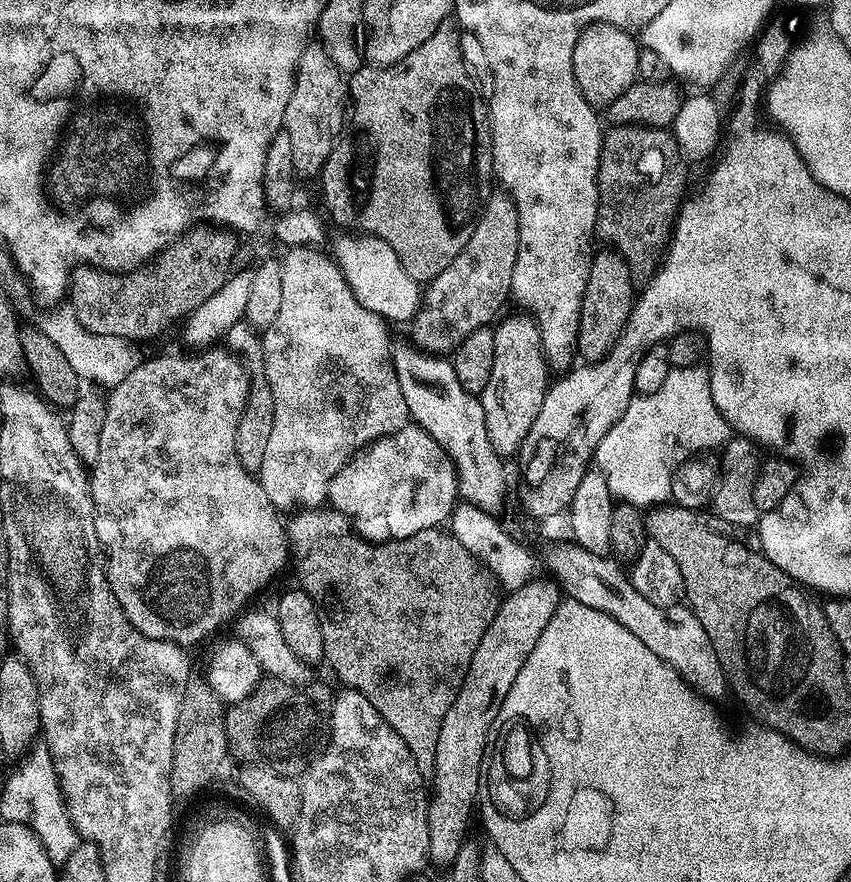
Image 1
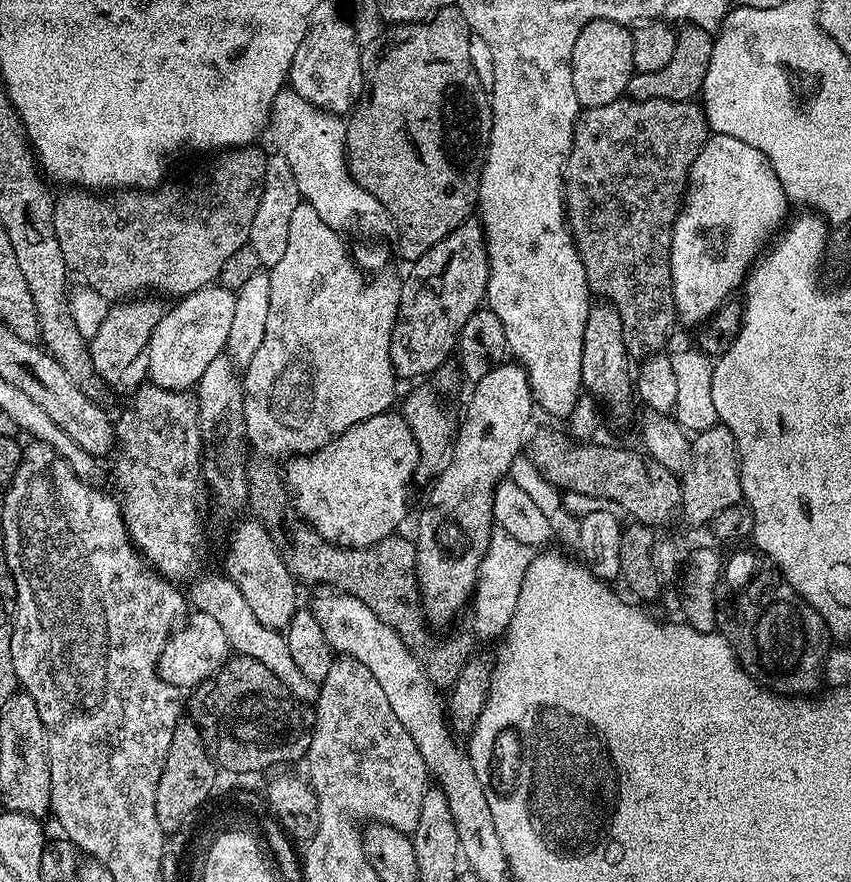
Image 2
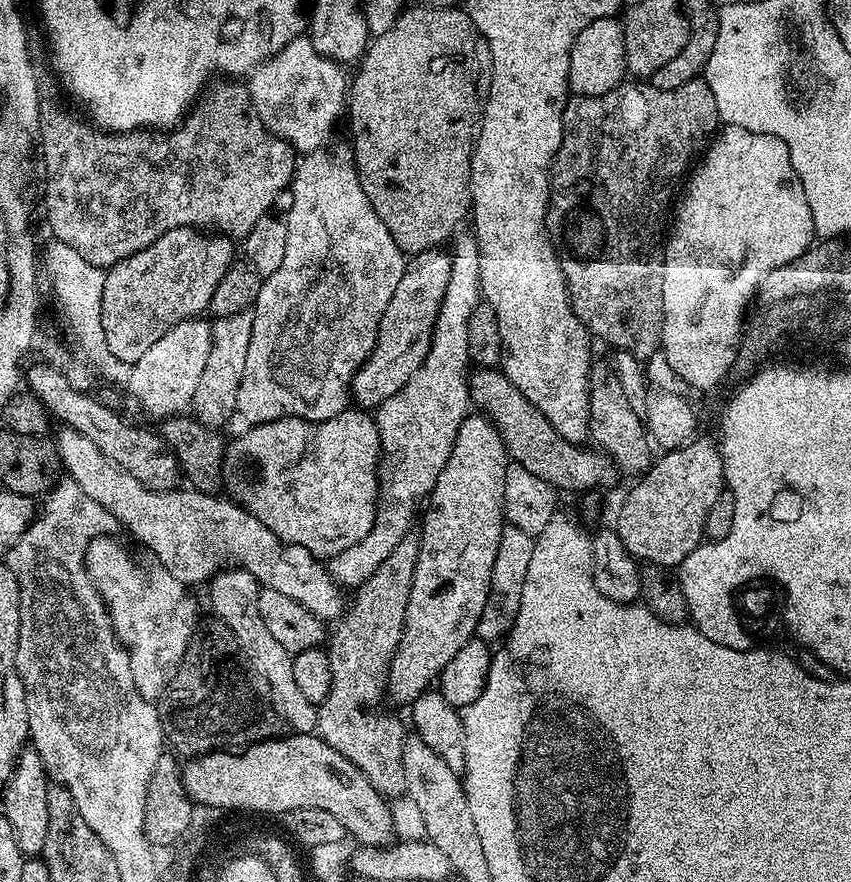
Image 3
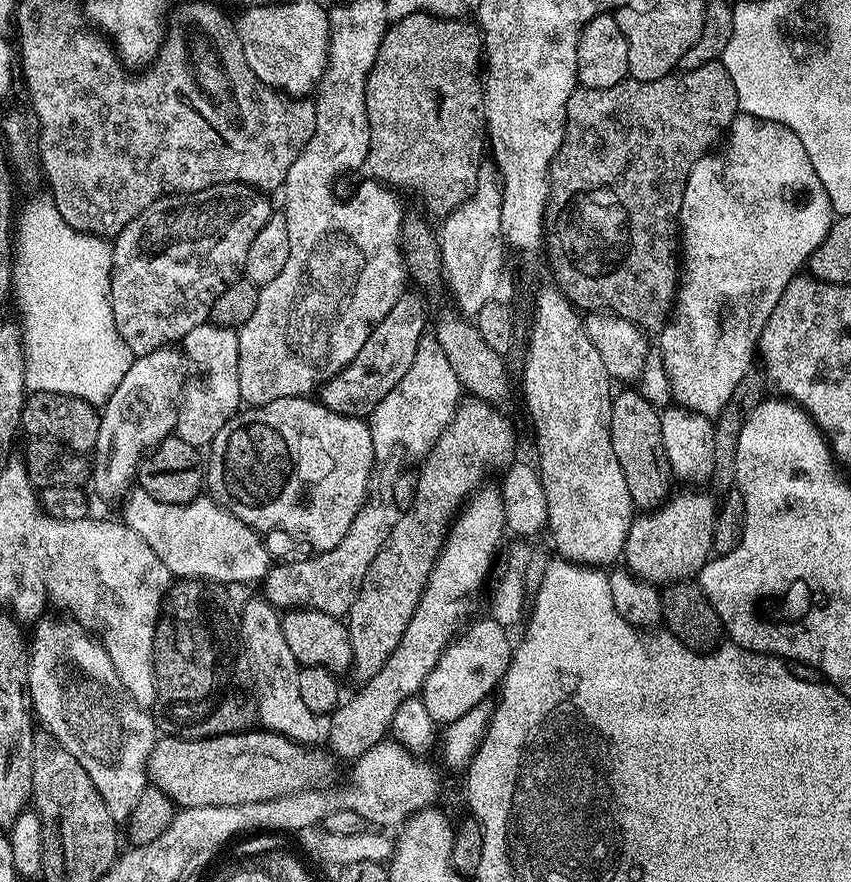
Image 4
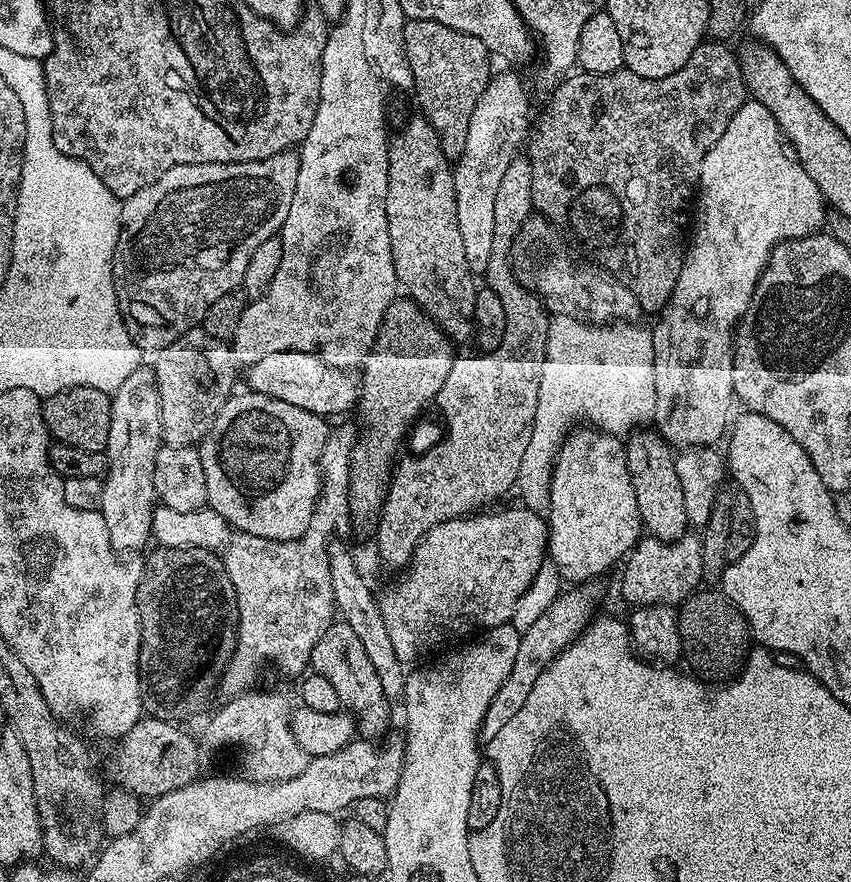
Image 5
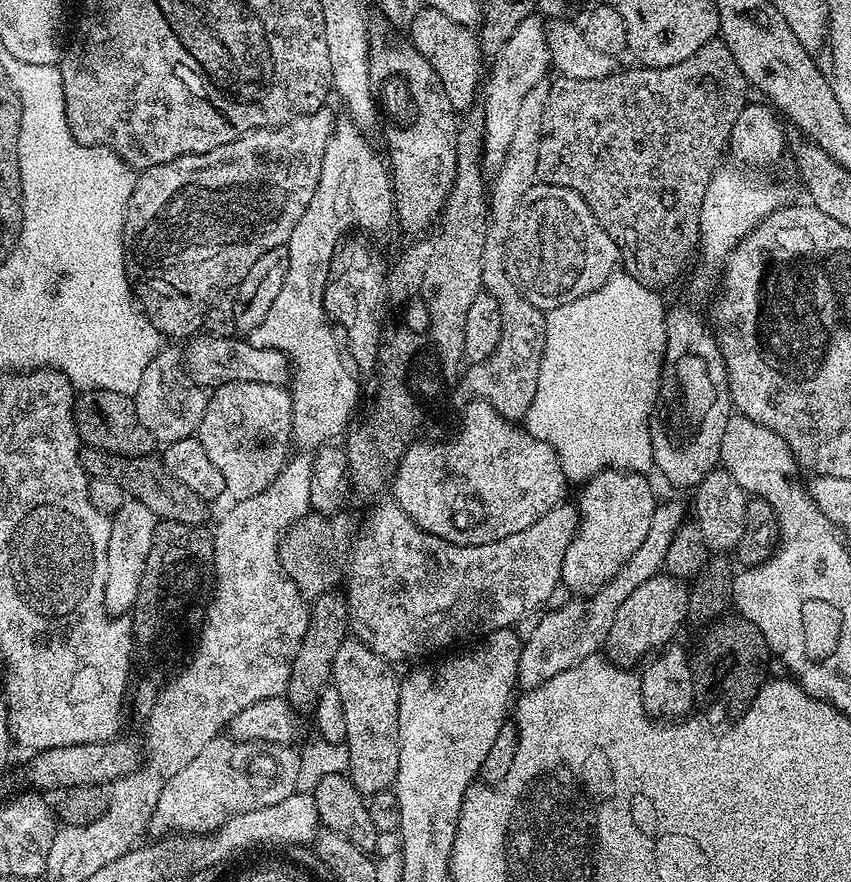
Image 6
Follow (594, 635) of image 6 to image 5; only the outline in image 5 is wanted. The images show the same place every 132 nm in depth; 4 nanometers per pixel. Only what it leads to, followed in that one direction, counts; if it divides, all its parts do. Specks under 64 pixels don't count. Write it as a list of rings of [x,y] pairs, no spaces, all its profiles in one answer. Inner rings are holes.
[[[584,582],[579,586],[569,587],[572,588],[569,592],[568,589],[561,591],[557,599],[543,609],[545,612],[538,613],[529,622],[528,629],[525,627],[521,631],[518,654],[514,654],[514,666],[510,674],[506,674],[506,682],[498,686],[498,694],[494,694],[484,715],[480,727],[481,741],[493,740],[498,730],[502,730],[502,726],[506,726],[506,722],[510,722],[510,718],[514,718],[514,714],[522,710],[522,702],[526,702],[526,694],[530,694],[534,682],[538,682],[538,674],[542,674],[545,666],[554,662],[558,654],[562,654],[570,645],[575,644],[580,633],[592,623],[598,612],[596,603],[600,600],[600,592],[596,586],[595,583]]]

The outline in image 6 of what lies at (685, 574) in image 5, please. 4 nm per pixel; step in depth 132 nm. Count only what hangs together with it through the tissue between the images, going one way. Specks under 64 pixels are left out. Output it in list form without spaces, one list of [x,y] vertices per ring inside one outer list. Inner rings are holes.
[[[657,574],[642,582],[642,586],[618,606],[618,618],[614,618],[614,626],[610,626],[610,634],[604,639],[607,659],[621,668],[631,669],[636,666],[632,664],[639,665],[657,650],[671,645],[672,635],[679,630],[680,623],[683,625],[688,619],[688,589],[685,581],[667,574]]]

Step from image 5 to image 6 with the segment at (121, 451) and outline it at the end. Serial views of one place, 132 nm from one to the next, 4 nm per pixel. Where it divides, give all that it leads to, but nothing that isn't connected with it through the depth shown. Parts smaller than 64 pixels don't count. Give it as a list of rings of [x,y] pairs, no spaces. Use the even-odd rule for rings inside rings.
[[[125,499],[124,505],[111,517],[110,546],[106,550],[106,590],[104,605],[108,615],[124,616],[131,613],[136,605],[138,590],[144,583],[146,558],[150,554],[150,542],[154,542],[154,530],[157,526],[155,514],[142,502]]]

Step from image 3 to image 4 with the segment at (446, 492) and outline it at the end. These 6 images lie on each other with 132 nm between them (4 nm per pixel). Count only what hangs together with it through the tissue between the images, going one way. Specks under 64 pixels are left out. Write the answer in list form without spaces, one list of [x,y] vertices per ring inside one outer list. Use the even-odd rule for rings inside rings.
[[[493,489],[483,492],[481,491],[452,521],[444,547],[440,549],[440,556],[424,587],[422,598],[410,618],[410,626],[406,626],[406,634],[402,634],[402,642],[398,642],[394,654],[384,663],[382,670],[378,670],[376,676],[369,676],[363,681],[364,685],[361,686],[357,696],[352,696],[349,700],[347,697],[346,702],[341,703],[340,707],[331,713],[330,719],[327,721],[327,725],[332,730],[331,743],[336,745],[336,755],[345,761],[356,761],[366,750],[370,750],[370,746],[380,743],[389,735],[392,719],[401,701],[407,697],[415,697],[419,693],[420,689],[424,687],[426,674],[430,674],[430,670],[436,665],[438,658],[444,653],[444,649],[457,635],[456,619],[459,618],[460,611],[464,608],[464,599],[472,595],[476,587],[483,582],[484,575],[487,574],[492,564],[492,554],[495,552],[500,538],[506,534],[503,500],[499,491]]]

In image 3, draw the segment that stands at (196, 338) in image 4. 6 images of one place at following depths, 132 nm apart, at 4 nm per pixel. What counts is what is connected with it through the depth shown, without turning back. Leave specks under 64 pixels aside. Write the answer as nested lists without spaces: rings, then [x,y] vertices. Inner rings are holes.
[[[252,312],[231,314],[212,324],[210,358],[206,358],[206,370],[198,378],[198,390],[192,399],[196,419],[210,428],[219,429],[236,412],[236,399],[242,382],[242,370],[246,370],[246,350],[250,350]]]

